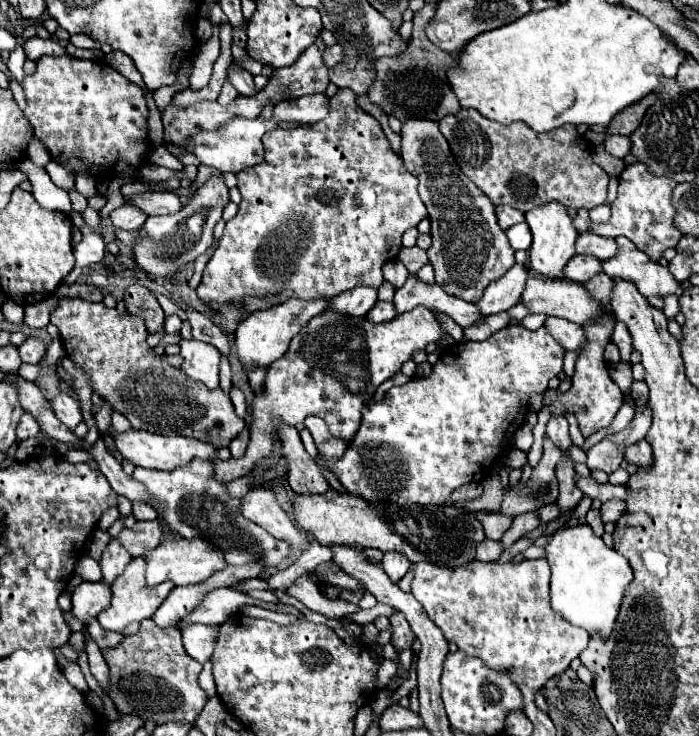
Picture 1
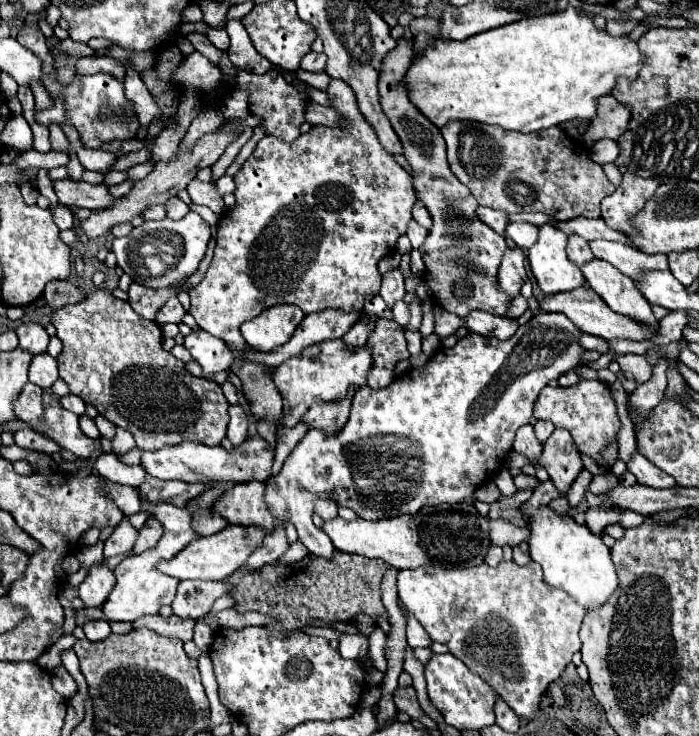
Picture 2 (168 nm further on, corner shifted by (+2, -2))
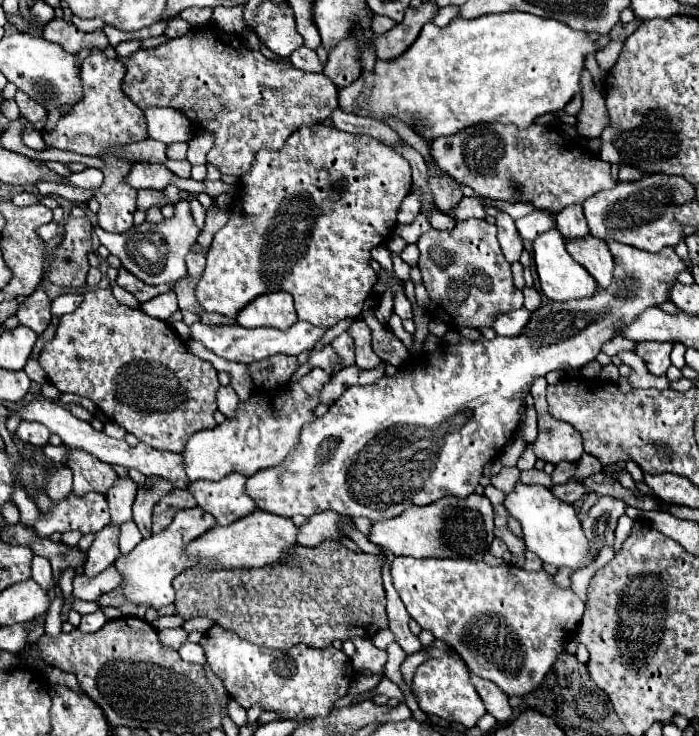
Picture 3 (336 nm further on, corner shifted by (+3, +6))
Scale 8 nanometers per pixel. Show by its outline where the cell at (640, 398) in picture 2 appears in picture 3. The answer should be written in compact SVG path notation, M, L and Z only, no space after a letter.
M640 342L634 352L642 356L642 360L654 376L664 376L670 368L670 350L672 344L668 342Z

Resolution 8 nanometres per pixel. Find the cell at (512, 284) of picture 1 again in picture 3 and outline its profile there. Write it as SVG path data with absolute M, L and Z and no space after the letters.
M500 212L496 216L496 226L498 226L498 242L502 246L506 262L516 264L520 260L524 246L522 246L522 238L514 226L514 220L506 212Z

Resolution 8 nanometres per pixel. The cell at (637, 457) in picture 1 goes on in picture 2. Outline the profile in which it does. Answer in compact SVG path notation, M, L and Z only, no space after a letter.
M639 452L631 458L631 462L627 464L627 470L637 476L639 484L645 484L645 486L651 486L651 488L675 488L677 486L677 482L669 474L659 470L655 464L651 464Z

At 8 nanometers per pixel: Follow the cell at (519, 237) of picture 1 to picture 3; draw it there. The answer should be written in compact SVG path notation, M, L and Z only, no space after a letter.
M536 210L536 212L532 212L532 214L516 220L516 228L518 228L518 232L520 232L520 236L524 240L534 240L538 234L542 234L542 232L554 228L554 226L556 224L550 218L550 214L542 212L542 210Z

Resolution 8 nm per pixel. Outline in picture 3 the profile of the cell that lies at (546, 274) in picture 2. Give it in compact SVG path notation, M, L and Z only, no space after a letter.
M556 228L540 234L532 242L532 252L534 252L536 270L538 270L538 276L540 276L540 288L552 302L566 302L566 300L588 298L588 296L592 296L596 292L594 278L568 254L566 240L562 238L562 234Z

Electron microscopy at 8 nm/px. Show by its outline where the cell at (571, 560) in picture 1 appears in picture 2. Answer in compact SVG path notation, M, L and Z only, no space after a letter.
M549 506L537 510L525 510L529 518L529 554L531 560L541 564L545 582L565 590L579 602L583 608L601 606L607 602L609 594L617 588L617 572L613 570L609 548L603 544L601 536L591 534L587 526L577 524L571 516L557 514Z

